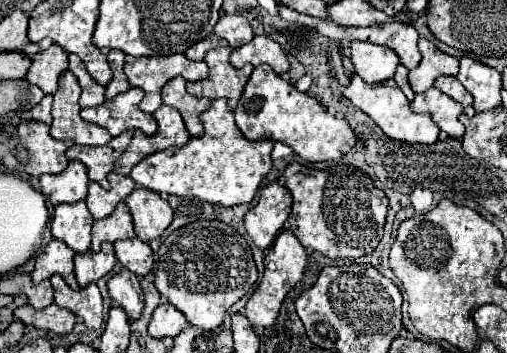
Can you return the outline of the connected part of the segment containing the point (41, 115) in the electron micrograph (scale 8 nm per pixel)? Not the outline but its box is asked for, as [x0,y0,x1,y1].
[20,96,52,124]

